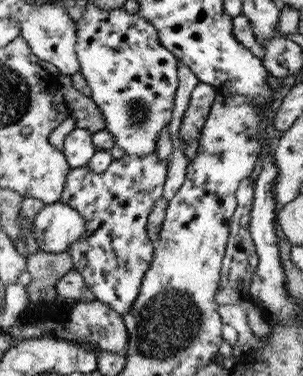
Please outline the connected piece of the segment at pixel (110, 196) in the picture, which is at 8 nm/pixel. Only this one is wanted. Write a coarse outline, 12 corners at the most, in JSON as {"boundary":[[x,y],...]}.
{"boundary":[[124,154],[69,168],[59,202],[96,300],[130,313],[154,244],[145,226],[168,161]]}

